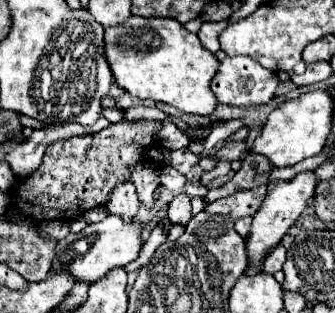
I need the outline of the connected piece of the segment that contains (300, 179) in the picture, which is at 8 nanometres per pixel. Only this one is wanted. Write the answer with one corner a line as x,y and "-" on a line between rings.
301,171
289,181
271,181
267,185
267,197
265,197
263,205
259,207
259,211
255,213
253,225
251,225
251,235
247,237
247,257
251,261
263,259
267,255
265,253
267,249
281,243
283,235
289,231
289,227
297,221
297,217
307,207
307,201
315,195
317,183
319,183
319,179
317,179
315,171

